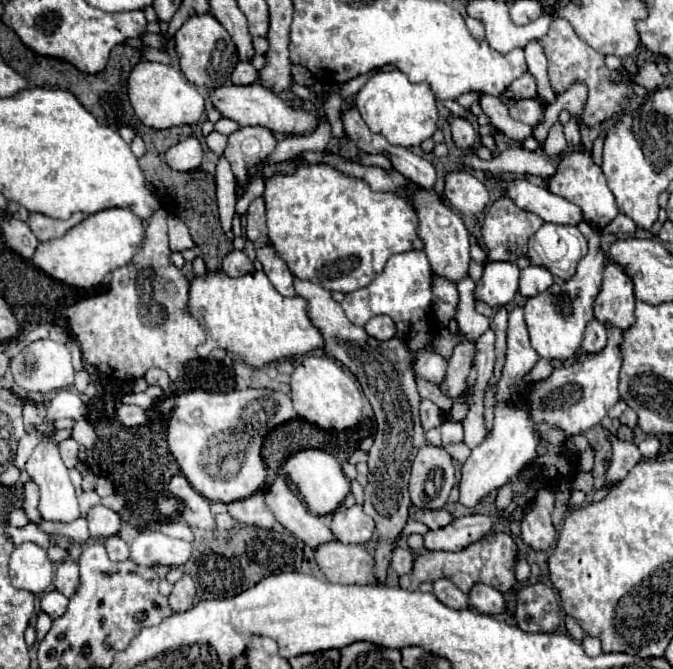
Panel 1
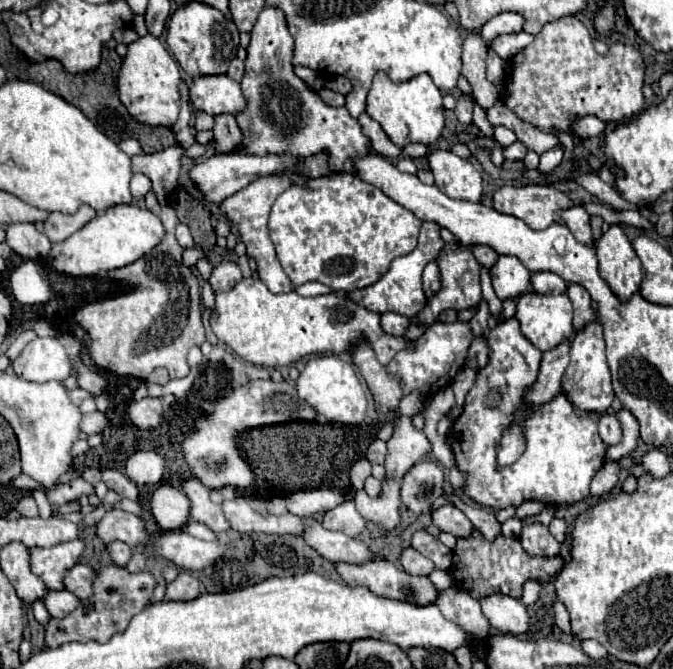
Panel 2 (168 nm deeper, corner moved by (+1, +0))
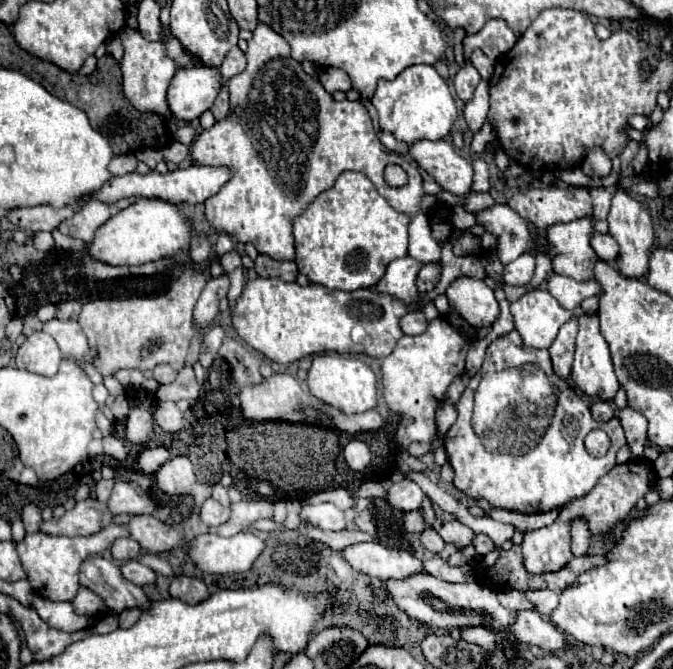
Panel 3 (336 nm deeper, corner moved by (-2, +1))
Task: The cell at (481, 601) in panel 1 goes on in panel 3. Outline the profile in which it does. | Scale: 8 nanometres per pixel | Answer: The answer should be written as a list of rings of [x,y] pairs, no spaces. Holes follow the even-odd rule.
[[[522,610],[518,612],[516,622],[510,626],[510,634],[524,644],[538,646],[546,652],[560,652],[570,648],[568,638],[548,620],[542,620],[542,616],[536,610]]]

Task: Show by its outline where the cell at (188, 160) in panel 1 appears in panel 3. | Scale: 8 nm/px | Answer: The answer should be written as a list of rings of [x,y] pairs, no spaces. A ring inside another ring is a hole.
[[[134,154],[114,156],[114,158],[112,158],[112,164],[108,164],[108,170],[110,170],[114,176],[122,176],[122,174],[134,172],[134,170],[136,170],[136,158],[134,158]]]

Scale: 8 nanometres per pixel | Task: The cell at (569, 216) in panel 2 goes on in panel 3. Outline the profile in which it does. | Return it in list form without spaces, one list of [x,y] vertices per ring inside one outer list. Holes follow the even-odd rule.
[[[594,232],[592,248],[596,250],[600,260],[608,260],[608,262],[614,262],[618,258],[618,252],[620,252],[618,242],[610,234],[598,234],[598,232]]]

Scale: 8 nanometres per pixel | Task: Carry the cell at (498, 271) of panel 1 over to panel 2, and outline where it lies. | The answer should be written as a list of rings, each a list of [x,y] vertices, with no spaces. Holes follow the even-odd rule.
[[[501,255],[491,267],[493,289],[501,301],[517,299],[519,295],[523,295],[529,287],[529,277],[529,269],[517,257]]]

